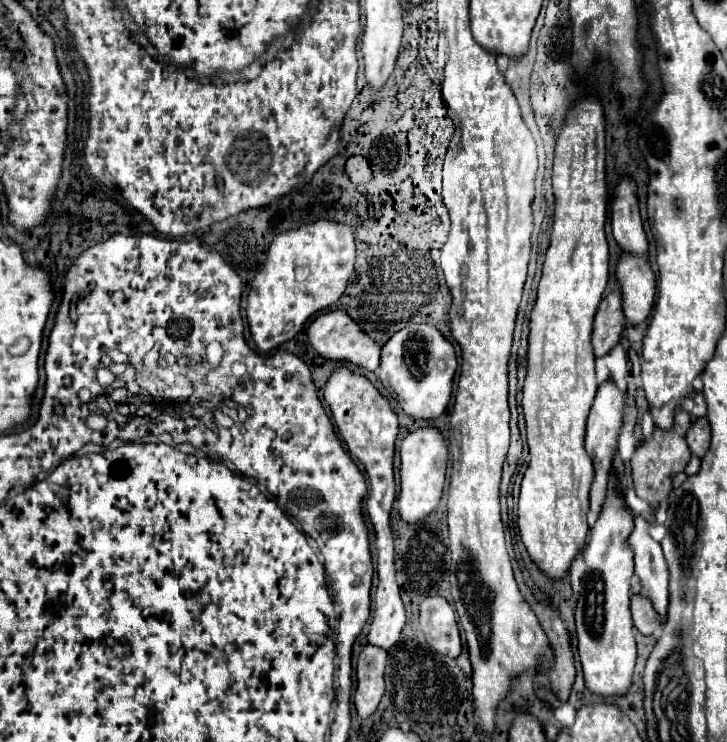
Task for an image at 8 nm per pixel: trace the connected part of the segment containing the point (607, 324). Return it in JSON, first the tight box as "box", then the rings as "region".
{"box":[591,293,625,357],"region":[[[621,293],[607,295],[597,309],[593,333],[591,333],[591,345],[593,355],[603,357],[605,353],[615,347],[623,335],[625,329],[625,317],[621,313]]]}

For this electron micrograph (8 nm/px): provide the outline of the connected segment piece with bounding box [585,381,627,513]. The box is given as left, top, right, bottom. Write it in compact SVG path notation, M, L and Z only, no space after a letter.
M605 381L599 391L597 397L593 401L591 413L589 413L589 421L587 421L587 435L585 435L585 449L593 459L593 467L595 467L595 477L591 483L591 507L595 513L601 511L601 503L605 499L605 487L607 487L607 479L609 479L609 469L613 463L613 455L617 453L617 437L621 431L621 423L623 423L623 403L625 403L625 391L619 391L615 383Z

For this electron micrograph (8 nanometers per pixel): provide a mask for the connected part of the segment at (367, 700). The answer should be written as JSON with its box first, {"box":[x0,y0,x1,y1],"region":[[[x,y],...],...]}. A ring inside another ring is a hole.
{"box":[353,645,387,719],"region":[[[367,645],[357,657],[357,669],[355,669],[357,689],[355,689],[353,703],[357,715],[363,719],[375,713],[385,693],[385,681],[383,681],[385,665],[387,665],[387,651],[377,649],[373,645]]]}

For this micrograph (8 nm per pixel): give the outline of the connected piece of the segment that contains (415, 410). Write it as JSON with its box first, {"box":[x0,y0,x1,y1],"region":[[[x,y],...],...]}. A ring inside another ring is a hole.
{"box":[377,323,457,419],"region":[[[427,323],[409,325],[393,335],[381,349],[381,365],[377,377],[385,391],[401,405],[403,413],[411,419],[437,419],[447,409],[451,399],[453,375],[457,369],[457,357],[453,345]]]}

